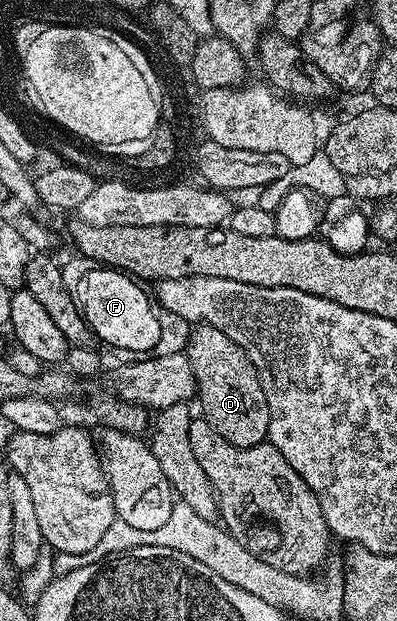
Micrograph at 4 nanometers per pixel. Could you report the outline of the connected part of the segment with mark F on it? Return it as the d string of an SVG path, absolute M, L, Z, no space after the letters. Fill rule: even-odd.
M96 267L89 271L89 275L85 275L85 279L81 279L81 283L77 283L75 296L79 308L100 342L107 345L113 341L123 347L141 349L149 347L155 341L157 325L153 321L153 309L158 307L159 302L142 287L144 288L136 278L121 273L118 269L106 267Z

